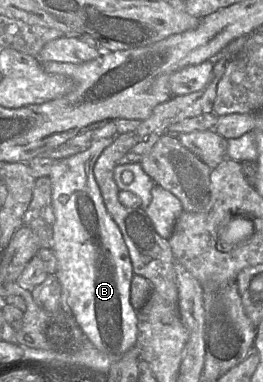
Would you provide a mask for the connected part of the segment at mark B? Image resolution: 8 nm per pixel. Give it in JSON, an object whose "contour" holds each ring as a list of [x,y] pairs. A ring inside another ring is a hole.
{"contour":[[[116,136],[111,138],[99,139],[94,142],[87,150],[58,160],[58,162],[52,167],[49,178],[52,185],[52,206],[55,214],[55,223],[52,236],[52,249],[57,258],[57,270],[55,275],[61,285],[62,291],[67,294],[68,303],[72,309],[73,316],[83,330],[87,339],[104,354],[109,355],[110,357],[122,357],[127,351],[135,346],[137,342],[137,311],[130,303],[130,288],[134,272],[132,269],[129,251],[123,239],[122,233],[118,225],[113,220],[112,216],[107,211],[100,188],[94,177],[94,166],[97,159],[99,158],[103,150],[110,144],[112,144],[115,137]]]}

